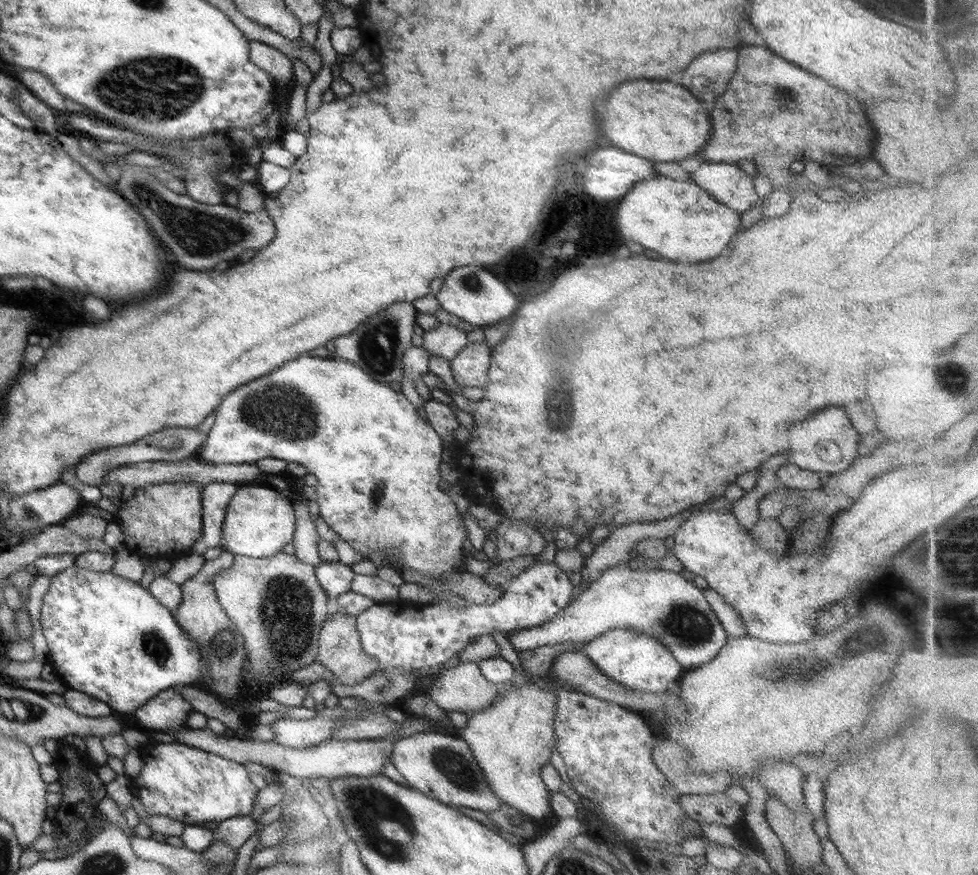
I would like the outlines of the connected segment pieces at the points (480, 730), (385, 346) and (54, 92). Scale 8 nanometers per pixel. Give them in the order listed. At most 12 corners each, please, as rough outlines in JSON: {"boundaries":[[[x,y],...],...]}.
{"boundaries":[[[520,680],[460,730],[494,794],[552,815],[561,686]],[[391,304],[350,334],[335,354],[397,386],[412,346],[413,304]],[[40,72],[14,76],[46,106],[64,110],[64,97]]]}

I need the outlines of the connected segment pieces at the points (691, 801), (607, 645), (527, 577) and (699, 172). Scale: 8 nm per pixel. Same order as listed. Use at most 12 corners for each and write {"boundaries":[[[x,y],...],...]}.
{"boundaries":[[[724,792],[681,795],[687,818],[730,827],[744,816]],[[630,629],[582,652],[612,680],[663,693],[683,670],[666,645]],[[553,562],[494,604],[398,600],[356,616],[380,669],[440,666],[479,636],[550,622],[577,589]],[[705,162],[693,181],[742,215],[758,206],[753,178],[734,164]]]}

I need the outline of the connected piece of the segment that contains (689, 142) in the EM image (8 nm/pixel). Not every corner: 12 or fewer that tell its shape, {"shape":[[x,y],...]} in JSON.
{"shape":[[660,80],[606,102],[605,142],[676,162],[701,154],[714,109]]}

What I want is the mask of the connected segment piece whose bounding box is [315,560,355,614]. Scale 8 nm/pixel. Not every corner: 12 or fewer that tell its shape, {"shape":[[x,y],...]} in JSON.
{"shape":[[340,561],[321,562],[316,579],[328,597],[329,613],[337,598],[350,592],[354,571]]}

